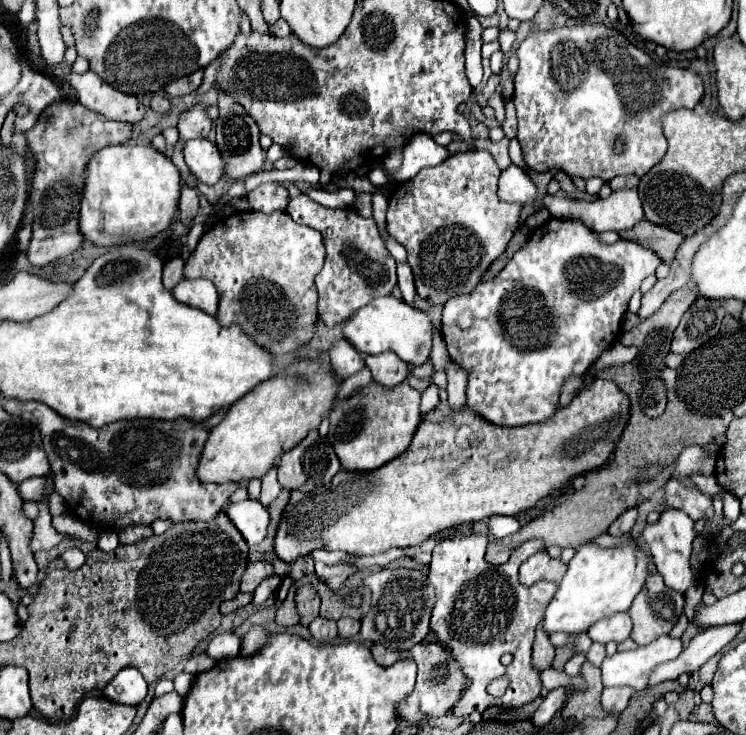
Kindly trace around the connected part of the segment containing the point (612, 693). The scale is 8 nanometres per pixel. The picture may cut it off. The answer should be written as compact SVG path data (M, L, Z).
M604 687L602 693L602 709L610 715L622 713L628 705L628 699L632 697L632 687Z

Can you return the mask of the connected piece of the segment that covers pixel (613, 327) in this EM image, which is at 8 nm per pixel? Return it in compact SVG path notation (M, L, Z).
M550 219L546 225L538 227L532 237L526 241L524 247L520 247L514 257L508 261L508 265L492 279L486 283L480 283L476 287L476 291L468 293L468 295L458 295L456 299L448 299L448 303L444 303L444 311L442 311L442 335L444 341L448 345L448 353L450 357L462 365L468 371L468 407L476 413L480 413L484 419L496 423L496 425L528 425L528 423L540 423L550 419L556 411L558 411L558 399L560 399L560 391L562 385L568 377L582 377L586 375L586 371L590 369L590 365L594 365L594 361L600 357L600 353L604 349L608 349L612 343L618 341L620 337L620 325L622 325L622 317L628 309L628 301L634 295L634 291L640 289L640 283L652 275L656 271L656 267L662 261L656 257L654 251L634 243L634 241L616 241L614 245L604 245L598 241L596 233L592 229L588 229L584 223L578 221L564 221L564 219Z

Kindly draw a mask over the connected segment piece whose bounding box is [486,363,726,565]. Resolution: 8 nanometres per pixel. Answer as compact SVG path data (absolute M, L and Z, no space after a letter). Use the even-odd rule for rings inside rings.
M634 363L626 365L616 365L610 369L604 369L598 373L602 379L612 379L618 383L618 387L630 397L630 421L616 445L614 457L600 469L588 471L586 485L580 491L574 491L562 505L556 505L554 509L546 511L544 515L536 517L530 521L526 527L520 527L518 533L490 541L488 551L486 551L486 561L492 565L506 563L512 555L512 551L518 547L518 543L526 543L528 539L540 539L544 543L544 549L550 545L556 545L560 549L572 547L578 549L584 543L594 541L598 535L606 533L608 527L616 521L618 515L622 515L628 507L640 505L644 499L648 499L654 491L664 487L674 471L674 463L678 459L678 453L688 447L688 445L708 445L714 441L714 437L722 435L726 431L726 425L722 423L720 417L698 417L680 403L680 397L676 395L676 371L674 369L664 369L664 383L668 389L668 405L666 411L650 419L646 417L640 407L638 407L638 393L640 393L640 375Z

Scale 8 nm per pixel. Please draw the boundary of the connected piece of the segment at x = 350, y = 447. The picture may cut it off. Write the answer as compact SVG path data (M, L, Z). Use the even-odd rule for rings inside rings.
M408 381L396 387L384 387L372 383L360 389L350 399L342 401L330 411L330 433L328 439L346 471L374 471L388 461L402 455L420 423L420 391L412 389Z

